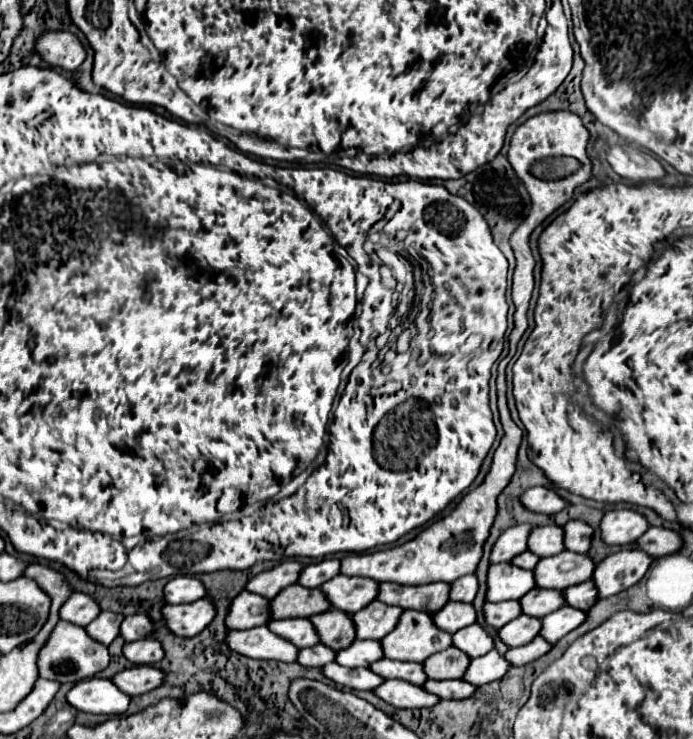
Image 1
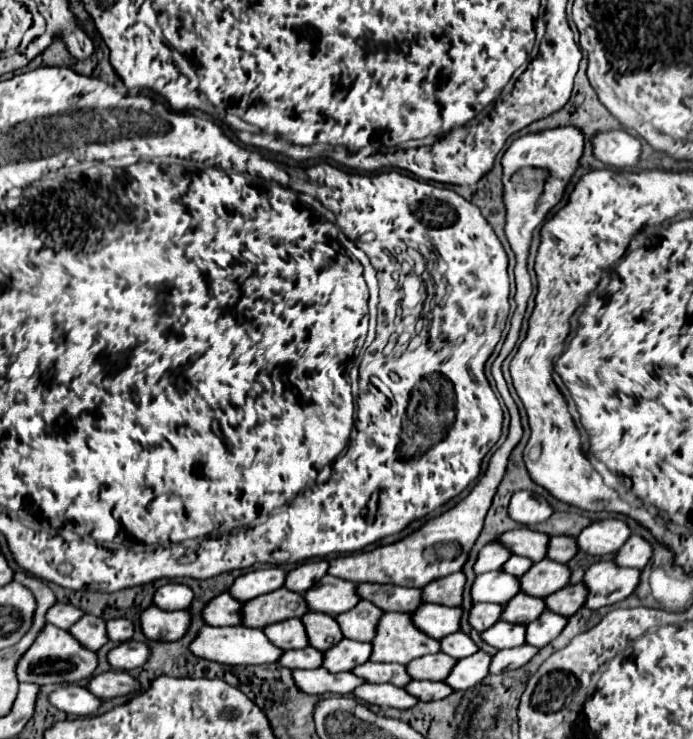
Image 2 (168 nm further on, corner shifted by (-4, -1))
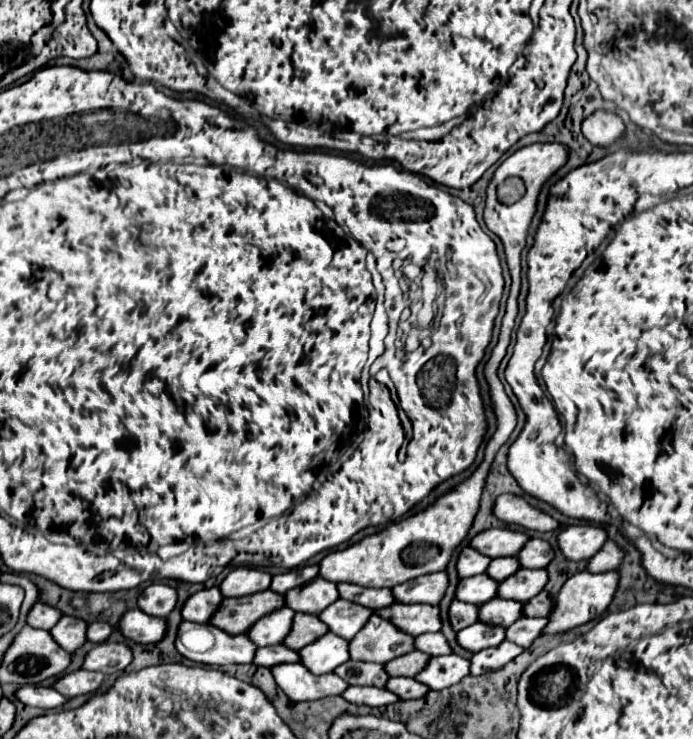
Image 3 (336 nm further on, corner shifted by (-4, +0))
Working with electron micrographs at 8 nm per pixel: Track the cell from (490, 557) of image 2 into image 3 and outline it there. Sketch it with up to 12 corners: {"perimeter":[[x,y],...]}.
{"perimeter":[[463,547],[455,569],[459,577],[485,573],[489,561],[479,551]]}

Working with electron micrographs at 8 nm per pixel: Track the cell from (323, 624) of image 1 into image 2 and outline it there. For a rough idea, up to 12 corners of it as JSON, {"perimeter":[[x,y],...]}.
{"perimeter":[[309,612],[303,618],[309,644],[321,652],[343,640],[337,620]]}

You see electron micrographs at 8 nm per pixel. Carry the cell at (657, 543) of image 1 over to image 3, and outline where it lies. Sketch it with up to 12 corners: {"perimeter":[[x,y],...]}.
{"perimeter":[[607,541],[587,569],[591,573],[615,571],[623,551]]}

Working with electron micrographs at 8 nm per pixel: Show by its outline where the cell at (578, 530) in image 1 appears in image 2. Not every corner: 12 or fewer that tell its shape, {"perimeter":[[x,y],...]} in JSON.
{"perimeter":[[553,536],[547,558],[569,562],[579,552],[573,536]]}

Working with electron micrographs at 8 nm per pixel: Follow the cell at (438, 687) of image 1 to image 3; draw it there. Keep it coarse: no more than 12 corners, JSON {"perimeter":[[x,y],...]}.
{"perimeter":[[391,677],[385,689],[399,699],[417,699],[429,691],[411,677]]}

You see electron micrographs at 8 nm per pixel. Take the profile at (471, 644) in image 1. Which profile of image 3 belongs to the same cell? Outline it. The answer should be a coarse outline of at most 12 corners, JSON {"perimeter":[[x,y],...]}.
{"perimeter":[[443,633],[415,637],[415,649],[431,657],[451,653]]}

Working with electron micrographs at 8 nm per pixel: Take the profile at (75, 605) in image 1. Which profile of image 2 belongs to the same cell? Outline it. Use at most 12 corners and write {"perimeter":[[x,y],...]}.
{"perimeter":[[57,602],[47,622],[69,630],[85,612],[69,602]]}

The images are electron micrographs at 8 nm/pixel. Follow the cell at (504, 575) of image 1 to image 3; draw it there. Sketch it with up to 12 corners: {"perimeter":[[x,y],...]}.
{"perimeter":[[483,575],[459,579],[455,599],[483,605],[497,597],[497,581]]}

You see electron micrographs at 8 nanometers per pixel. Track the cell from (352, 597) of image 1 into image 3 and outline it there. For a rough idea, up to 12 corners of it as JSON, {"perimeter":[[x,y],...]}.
{"perimeter":[[315,577],[283,595],[287,607],[319,615],[339,599],[337,585]]}

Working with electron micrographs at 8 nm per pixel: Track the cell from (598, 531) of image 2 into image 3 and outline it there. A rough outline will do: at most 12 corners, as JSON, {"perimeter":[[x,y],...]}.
{"perimeter":[[571,525],[557,533],[569,561],[587,561],[607,533],[593,525]]}

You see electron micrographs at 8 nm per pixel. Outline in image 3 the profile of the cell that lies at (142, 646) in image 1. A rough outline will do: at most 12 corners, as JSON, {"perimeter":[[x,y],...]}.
{"perimeter":[[125,643],[95,645],[83,669],[121,673],[131,663]]}

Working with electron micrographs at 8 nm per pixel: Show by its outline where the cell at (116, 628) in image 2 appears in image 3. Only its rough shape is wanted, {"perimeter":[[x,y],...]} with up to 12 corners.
{"perimeter":[[105,621],[87,627],[87,641],[103,643],[113,633]]}

